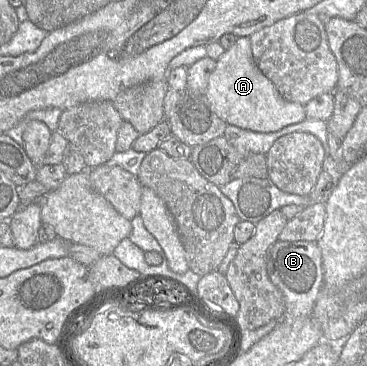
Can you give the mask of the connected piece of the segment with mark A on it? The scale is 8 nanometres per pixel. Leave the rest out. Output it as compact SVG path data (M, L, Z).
M239 37L236 42L216 60L216 68L209 77L204 93L213 112L227 125L255 132L270 133L305 120L304 105L285 100L274 84L260 71L254 62L249 37Z

